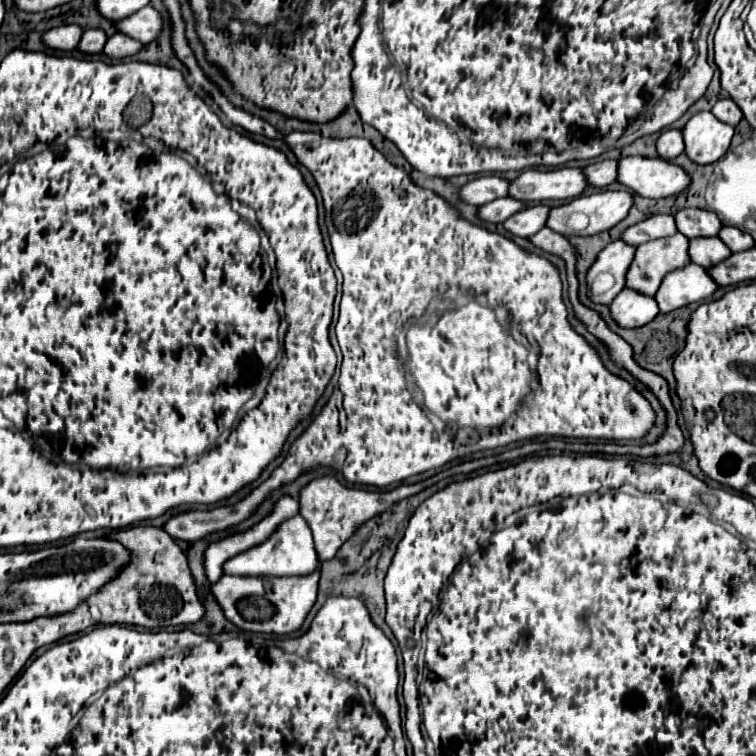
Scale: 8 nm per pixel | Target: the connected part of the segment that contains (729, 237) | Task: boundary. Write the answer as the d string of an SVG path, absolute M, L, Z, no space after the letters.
M722 227L720 233L718 233L718 237L728 245L728 249L730 249L732 253L746 251L746 249L754 247L754 239L752 239L748 233L740 231L738 227Z

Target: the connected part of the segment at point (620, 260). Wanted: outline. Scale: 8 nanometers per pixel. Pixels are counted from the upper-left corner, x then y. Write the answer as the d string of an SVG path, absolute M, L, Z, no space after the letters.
M622 239L614 241L614 243L610 243L606 249L602 249L602 253L600 253L598 259L594 261L594 265L588 269L588 285L592 285L594 277L596 277L598 273L604 273L604 271L614 275L616 285L614 285L608 293L604 293L604 295L592 295L592 293L588 293L590 301L602 303L602 305L610 305L610 303L612 303L612 299L614 299L614 297L624 289L624 285L626 285L626 271L628 271L628 267L630 267L632 259L634 259L634 251L636 251L636 249L634 249L632 245L626 245Z

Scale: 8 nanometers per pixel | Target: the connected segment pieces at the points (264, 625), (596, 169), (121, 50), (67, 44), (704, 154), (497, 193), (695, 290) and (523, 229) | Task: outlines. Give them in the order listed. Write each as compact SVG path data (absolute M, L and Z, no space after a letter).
M318 573L310 577L234 577L222 575L220 581L210 585L210 591L224 611L224 617L236 627L252 633L288 635L300 629L308 611L316 601Z
M598 161L582 169L584 179L592 187L606 187L608 183L616 181L616 161Z
M116 33L112 35L106 45L104 45L104 55L110 57L110 59L124 59L124 57L130 57L134 53L138 53L142 49L142 43L128 37L128 35L122 35L122 33Z
M60 25L60 27L54 27L50 31L46 31L42 35L42 41L46 47L50 49L58 49L58 51L72 51L76 49L80 37L82 37L82 27L78 25Z
M702 111L690 117L682 135L688 159L698 165L710 165L728 151L734 127L718 121L710 111Z
M484 175L468 181L464 187L460 187L460 199L468 205L484 205L498 197L508 195L508 181L500 179L496 175Z
M688 263L682 269L670 271L664 277L654 299L660 307L660 313L670 313L694 301L704 301L712 297L716 287L718 285L712 281L706 269L702 269L700 265Z
M544 205L526 207L526 209L514 213L512 217L508 217L502 225L508 233L512 233L516 237L532 237L534 233L538 233L544 227L548 211L550 209Z

